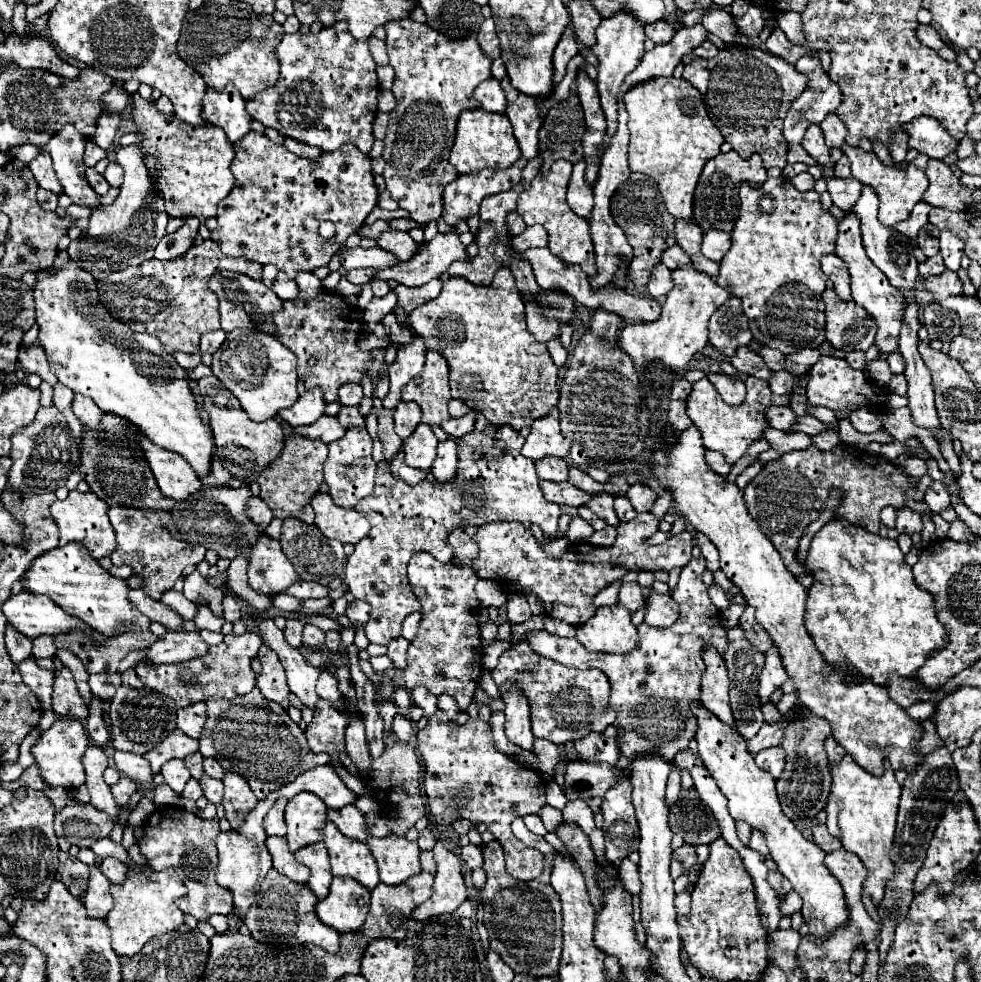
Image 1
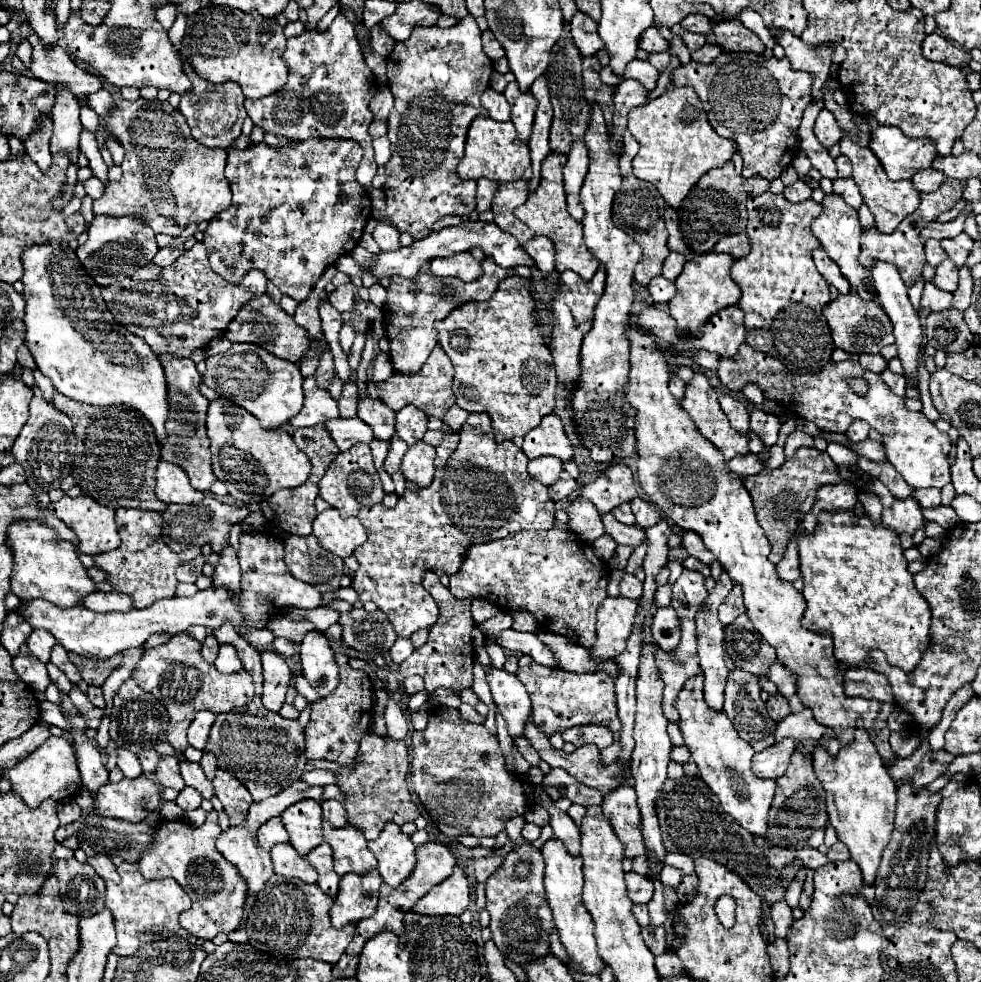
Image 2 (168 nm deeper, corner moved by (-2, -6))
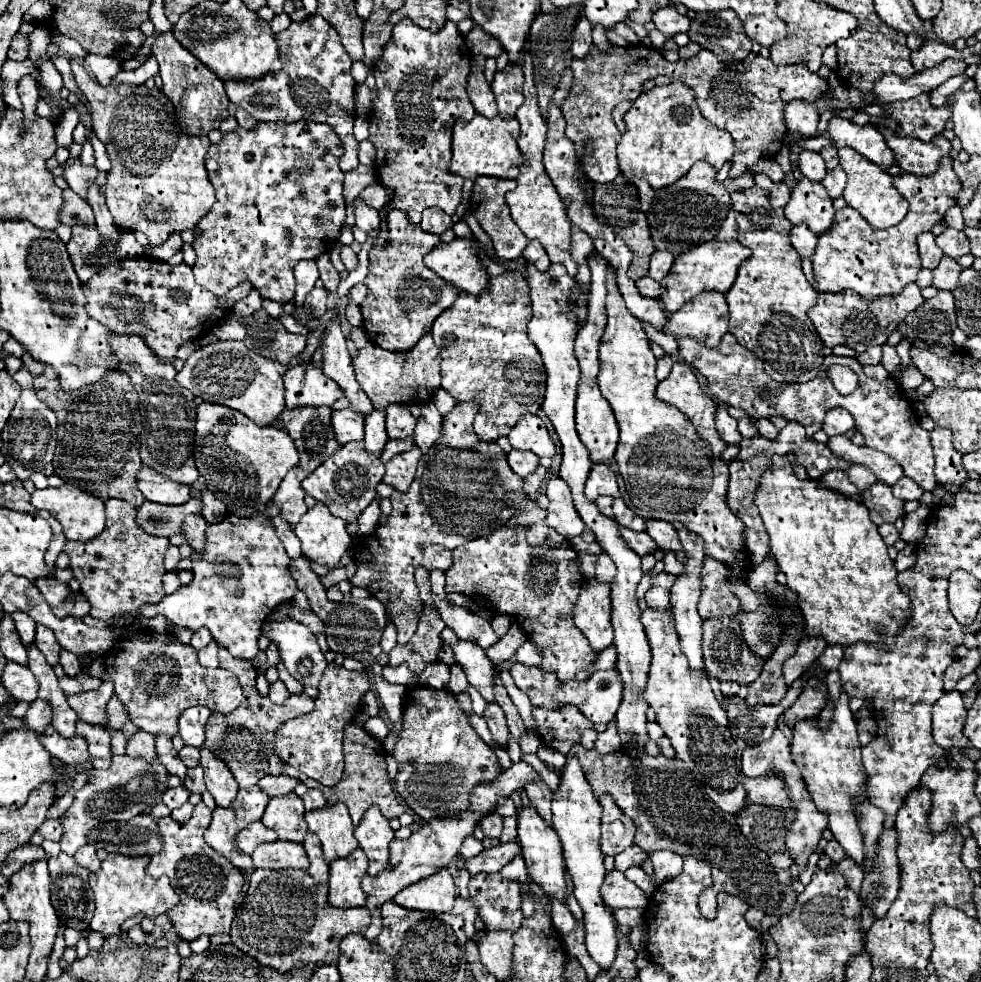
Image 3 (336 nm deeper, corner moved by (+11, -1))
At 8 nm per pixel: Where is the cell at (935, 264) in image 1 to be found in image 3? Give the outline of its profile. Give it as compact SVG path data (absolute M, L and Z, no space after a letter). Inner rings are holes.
M944 257L940 261L940 265L932 271L934 273L934 287L936 289L944 289L944 291L954 291L956 285L958 285L958 275L960 275L962 267L950 259L950 257Z

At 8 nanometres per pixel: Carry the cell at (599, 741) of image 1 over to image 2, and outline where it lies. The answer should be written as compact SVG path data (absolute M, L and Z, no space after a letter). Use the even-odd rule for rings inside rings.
M597 724L575 726L571 730L565 730L561 736L565 742L575 744L577 748L583 744L595 744L597 748L607 748L613 744L613 734L605 730L605 726L597 726Z

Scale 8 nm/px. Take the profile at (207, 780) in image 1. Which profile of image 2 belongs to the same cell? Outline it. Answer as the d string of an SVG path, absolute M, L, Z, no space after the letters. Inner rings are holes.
M181 762L181 776L185 784L197 788L205 800L211 800L215 796L211 780L207 780L207 776L203 774L203 768L197 762Z

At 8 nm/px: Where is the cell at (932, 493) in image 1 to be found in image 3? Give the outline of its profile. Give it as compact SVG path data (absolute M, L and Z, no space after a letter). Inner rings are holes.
M902 477L892 485L892 493L894 493L894 497L908 501L908 499L920 499L922 489L914 481L908 481L908 477Z

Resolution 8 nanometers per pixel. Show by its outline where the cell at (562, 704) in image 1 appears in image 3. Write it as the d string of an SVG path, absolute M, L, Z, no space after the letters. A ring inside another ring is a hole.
M514 663L512 669L512 679L518 689L522 689L534 707L544 707L544 709L556 709L562 705L576 705L580 713L590 719L592 723L610 723L618 711L618 705L622 701L622 689L620 689L620 675L612 671L596 671L588 681L568 681L560 683L554 673L544 673L538 667L526 667L520 663Z

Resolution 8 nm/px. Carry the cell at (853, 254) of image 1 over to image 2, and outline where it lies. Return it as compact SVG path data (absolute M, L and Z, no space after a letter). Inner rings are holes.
M825 196L823 200L823 214L813 220L813 234L821 240L823 244L823 250L837 262L837 266L841 268L841 274L849 280L851 288L865 300L871 300L871 302L877 302L877 292L869 288L869 284L865 282L867 278L867 270L865 266L861 266L859 262L859 252L861 252L861 234L863 234L863 228L859 224L859 216L857 216L857 210L853 210L851 206L847 206L839 196Z

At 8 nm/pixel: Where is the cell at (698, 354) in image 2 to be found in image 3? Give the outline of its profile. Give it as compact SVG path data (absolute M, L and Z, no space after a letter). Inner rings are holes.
M642 323L642 329L644 329L644 333L648 335L648 339L650 339L650 341L654 341L654 343L658 343L666 353L678 355L678 343L676 343L676 339L674 339L672 335L656 331L650 323Z

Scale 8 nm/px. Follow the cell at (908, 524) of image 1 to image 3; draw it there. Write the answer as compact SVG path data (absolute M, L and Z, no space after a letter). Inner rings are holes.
M876 481L870 489L864 489L860 493L862 503L870 511L870 519L876 525L882 523L894 523L904 513L904 503L892 495L890 485Z

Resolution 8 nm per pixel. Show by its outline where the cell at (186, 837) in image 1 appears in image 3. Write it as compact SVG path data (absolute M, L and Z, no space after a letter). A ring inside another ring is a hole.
M204 803L194 807L194 815L186 823L176 823L172 817L160 819L158 827L164 837L164 851L154 855L146 869L152 877L170 877L180 903L168 909L166 915L184 941L194 941L200 935L212 937L216 933L230 933L236 897L244 885L244 873L204 841L204 831L210 825L210 819L212 811Z

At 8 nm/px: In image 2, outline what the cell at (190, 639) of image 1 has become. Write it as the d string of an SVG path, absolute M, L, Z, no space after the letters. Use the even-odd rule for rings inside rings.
M209 634L209 636L207 636L207 640L205 640L205 642L203 642L203 646L201 646L201 656L203 656L207 662L215 662L217 652L219 652L219 644L217 644L215 636L213 636L213 634Z

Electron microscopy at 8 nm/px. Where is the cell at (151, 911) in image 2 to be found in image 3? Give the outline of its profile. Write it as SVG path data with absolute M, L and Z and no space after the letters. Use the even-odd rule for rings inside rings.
M108 855L102 861L102 867L90 873L90 887L96 895L96 909L90 921L90 929L100 931L104 937L112 937L120 933L120 925L142 913L148 919L154 919L166 913L170 907L178 905L180 897L172 889L168 877L154 879L146 873L150 857L126 857L126 855Z

